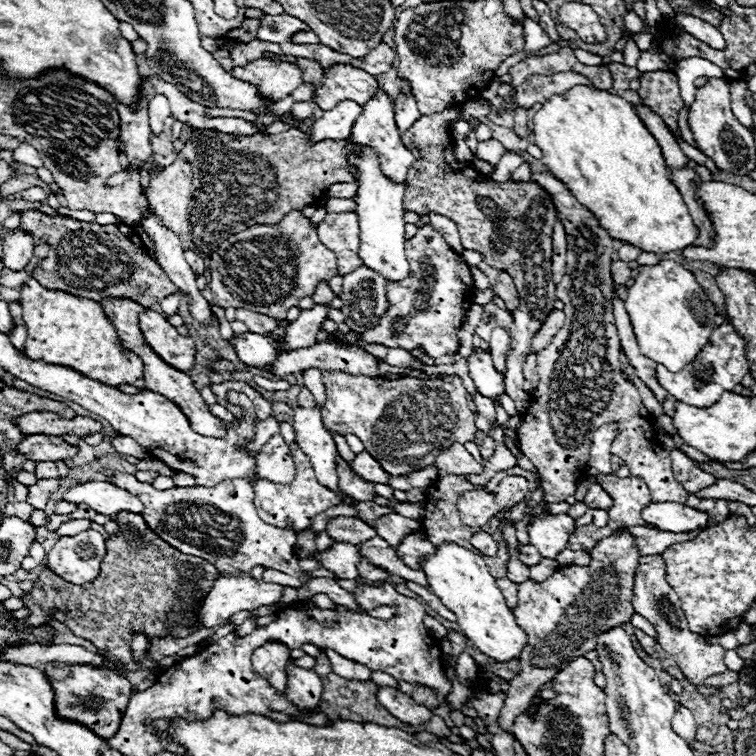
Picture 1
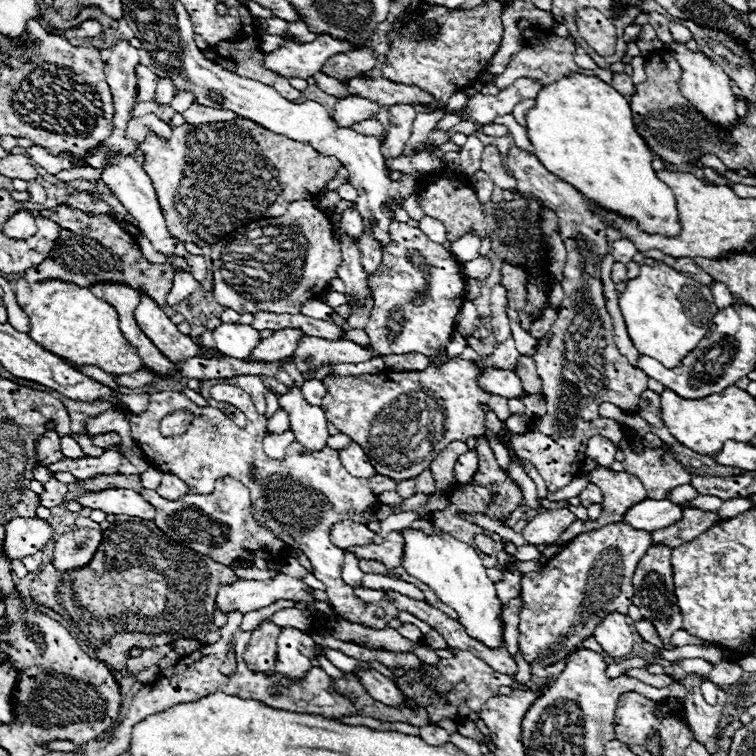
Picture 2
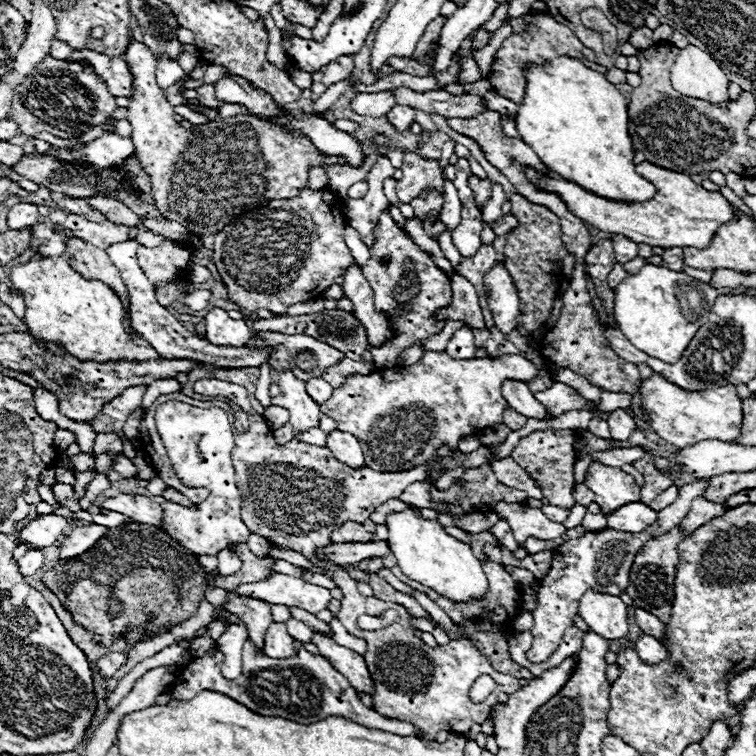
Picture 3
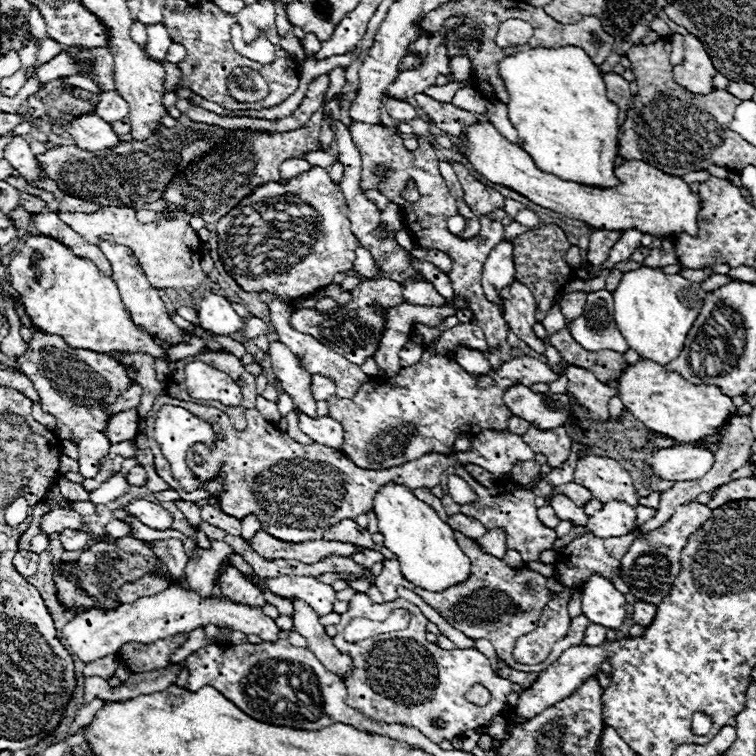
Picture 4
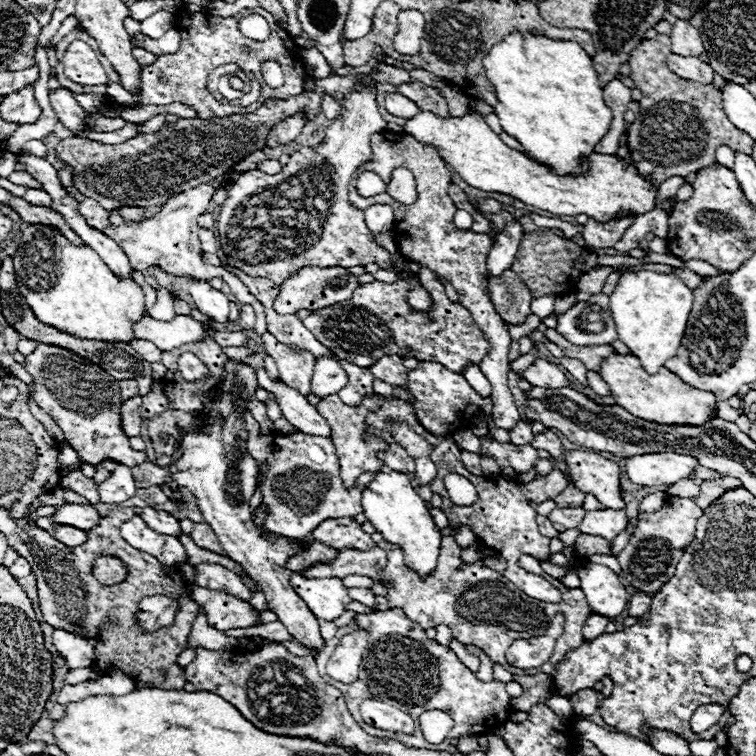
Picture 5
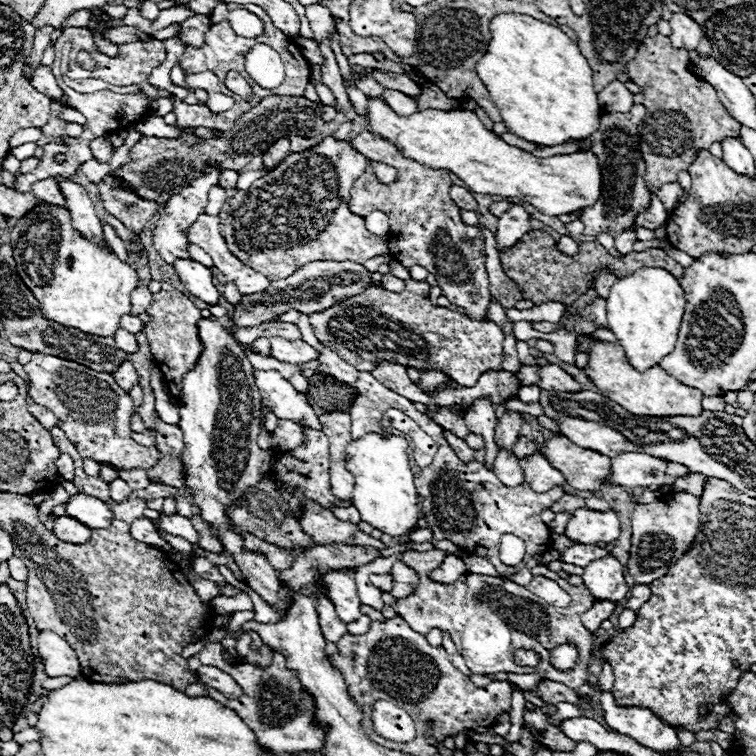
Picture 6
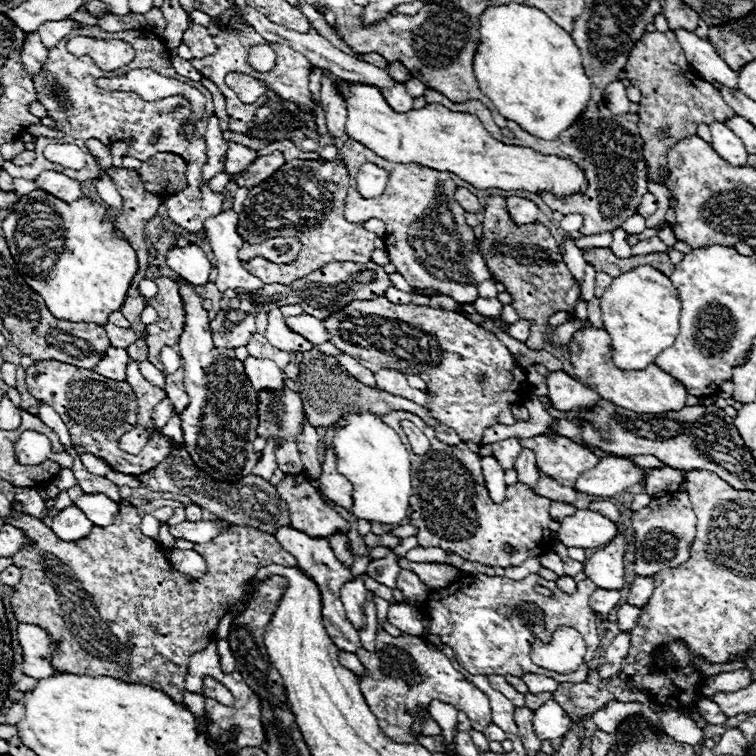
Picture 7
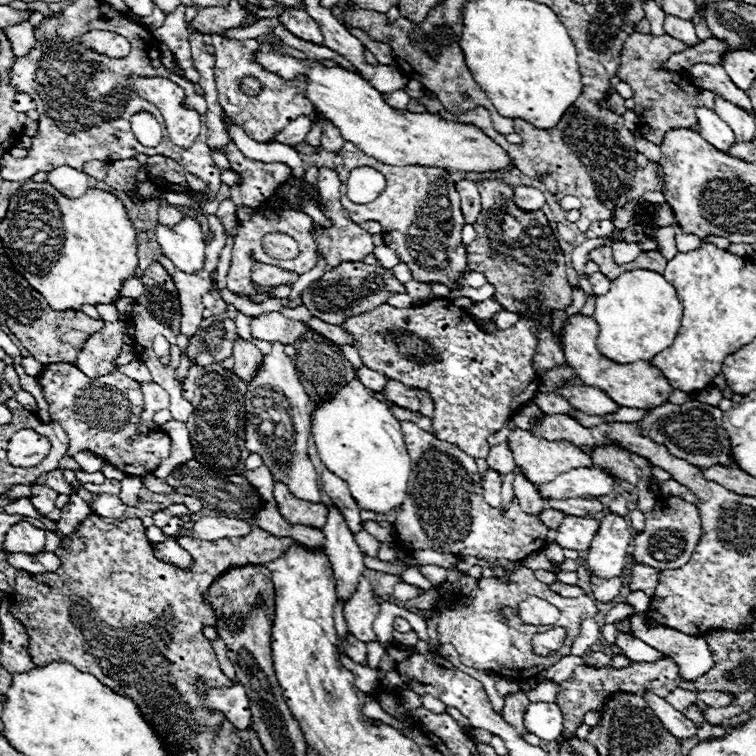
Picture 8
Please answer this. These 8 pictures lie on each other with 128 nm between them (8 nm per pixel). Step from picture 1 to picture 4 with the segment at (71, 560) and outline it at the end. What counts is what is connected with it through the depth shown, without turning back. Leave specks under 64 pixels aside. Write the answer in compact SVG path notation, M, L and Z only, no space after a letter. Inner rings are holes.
M110 522L108 526L106 526L106 530L104 532L108 532L108 534L112 534L114 538L122 538L122 536L132 536L132 528L126 524L126 522ZM62 530L60 532L60 542L62 542L64 550L80 550L80 548L86 546L86 542L90 538L92 536L82 532L82 530Z

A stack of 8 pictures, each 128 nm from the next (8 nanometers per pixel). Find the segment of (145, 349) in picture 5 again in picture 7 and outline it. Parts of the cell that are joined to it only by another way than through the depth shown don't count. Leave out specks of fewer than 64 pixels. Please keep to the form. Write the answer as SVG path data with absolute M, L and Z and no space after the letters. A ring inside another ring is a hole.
M110 322L104 324L104 330L106 330L110 342L112 342L114 346L122 346L122 348L128 348L128 346L130 346L132 342L136 342L136 338L138 338L138 334L136 334L132 328L118 328L118 326L110 324Z

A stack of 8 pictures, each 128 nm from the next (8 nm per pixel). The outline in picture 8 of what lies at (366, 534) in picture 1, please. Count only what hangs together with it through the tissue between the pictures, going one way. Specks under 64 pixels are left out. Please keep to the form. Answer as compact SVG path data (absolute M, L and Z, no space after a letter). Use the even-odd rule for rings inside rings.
M276 482L276 486L274 486L274 498L276 498L278 510L286 522L312 526L312 528L324 526L326 514L328 514L328 508L324 504L300 500L294 494L290 494L290 490L280 482ZM428 564L428 566L418 566L418 568L420 568L420 572L422 572L430 582L434 582L434 584L442 584L442 582L446 582L446 578L448 578L446 568L442 568L442 566L432 566L432 564Z

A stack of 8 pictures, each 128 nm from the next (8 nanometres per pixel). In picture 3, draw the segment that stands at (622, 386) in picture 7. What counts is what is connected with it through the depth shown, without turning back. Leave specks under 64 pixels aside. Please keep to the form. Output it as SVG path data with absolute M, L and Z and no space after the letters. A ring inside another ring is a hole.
M652 372L650 378L638 386L642 396L642 412L650 418L650 428L666 442L684 448L700 440L722 440L732 442L740 434L742 424L742 400L736 396L736 388L722 386L712 390L690 392L674 386L664 376Z

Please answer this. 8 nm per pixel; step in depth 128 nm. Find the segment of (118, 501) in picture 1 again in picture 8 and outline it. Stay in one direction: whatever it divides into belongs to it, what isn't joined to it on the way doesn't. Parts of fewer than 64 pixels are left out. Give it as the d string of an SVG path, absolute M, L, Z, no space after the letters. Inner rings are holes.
M202 516L194 522L192 532L186 536L202 538L202 540L220 540L220 538L234 538L234 536L246 536L252 530L252 526L246 520L236 520L228 516Z

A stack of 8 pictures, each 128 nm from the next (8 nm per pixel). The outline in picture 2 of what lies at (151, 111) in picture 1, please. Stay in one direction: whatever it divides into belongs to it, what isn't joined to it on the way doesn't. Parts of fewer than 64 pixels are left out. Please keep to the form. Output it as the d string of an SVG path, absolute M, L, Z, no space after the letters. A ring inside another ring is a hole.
M158 78L158 88L156 88L156 104L170 104L172 96L176 92L176 86L168 78Z

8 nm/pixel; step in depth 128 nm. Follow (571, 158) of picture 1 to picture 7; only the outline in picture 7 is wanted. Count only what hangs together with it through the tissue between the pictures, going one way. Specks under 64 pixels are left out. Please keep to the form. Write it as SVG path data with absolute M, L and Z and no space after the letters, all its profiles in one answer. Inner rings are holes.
M516 2L488 6L478 18L478 24L480 46L474 54L474 76L480 90L494 102L496 110L504 118L518 122L526 132L538 138L558 138L558 134L582 114L586 102L590 100L590 80L584 74L580 50L576 48L570 34L550 20L542 10Z

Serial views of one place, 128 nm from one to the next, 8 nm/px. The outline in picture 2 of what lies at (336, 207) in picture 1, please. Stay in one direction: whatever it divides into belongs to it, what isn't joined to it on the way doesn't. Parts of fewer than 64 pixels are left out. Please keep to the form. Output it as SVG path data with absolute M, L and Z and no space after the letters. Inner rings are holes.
M350 208L341 214L341 229L357 240L362 234L362 219L356 208Z

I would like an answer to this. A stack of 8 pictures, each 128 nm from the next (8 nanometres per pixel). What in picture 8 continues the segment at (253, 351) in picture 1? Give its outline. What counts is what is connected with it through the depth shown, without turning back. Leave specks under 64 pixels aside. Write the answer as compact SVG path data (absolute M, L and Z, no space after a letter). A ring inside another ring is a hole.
M184 216L172 228L158 222L156 242L160 244L162 254L166 254L166 258L170 258L180 270L186 270L188 274L194 270L202 270L206 244L200 224L190 216Z

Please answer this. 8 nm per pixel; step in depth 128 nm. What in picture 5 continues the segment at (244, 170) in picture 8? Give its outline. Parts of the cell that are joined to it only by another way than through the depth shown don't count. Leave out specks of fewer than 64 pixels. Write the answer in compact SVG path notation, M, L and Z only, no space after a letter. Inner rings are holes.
M296 114L294 118L288 118L286 122L280 122L278 126L274 126L274 130L268 136L266 146L268 148L278 148L278 146L286 146L292 140L296 140L296 136L300 134L300 130L304 128L306 120L302 118L302 114Z

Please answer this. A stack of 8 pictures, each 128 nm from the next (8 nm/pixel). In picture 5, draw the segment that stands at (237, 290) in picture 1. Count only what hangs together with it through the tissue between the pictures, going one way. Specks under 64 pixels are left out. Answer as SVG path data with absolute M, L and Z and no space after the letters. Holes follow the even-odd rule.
M364 86L364 88L366 88L364 92L352 92L344 98L342 112L336 118L336 122L326 130L324 140L314 148L302 148L302 150L294 152L282 172L270 176L270 174L252 170L252 172L242 174L236 180L236 184L230 188L230 194L228 194L224 206L220 208L218 220L216 220L218 240L220 240L220 248L226 254L226 262L230 262L232 266L236 266L240 270L246 270L246 274L254 274L254 278L256 276L270 278L272 282L278 282L278 286L290 274L294 274L294 270L300 270L302 266L346 266L346 268L352 268L352 266L366 266L368 262L376 262L382 268L392 266L390 252L386 248L378 246L374 240L370 240L370 230L364 222L364 212L354 208L348 202L348 182L352 180L352 174L364 162L372 160L370 134L386 128L386 122L382 120L376 100L374 100L376 88L374 86ZM282 182L296 184L296 186L292 186L292 192L286 192L280 198L280 200L290 200L288 204L284 204L280 208L262 206L262 210L254 212L252 216L244 216L250 196L256 196L262 190L272 190L272 188L280 186Z

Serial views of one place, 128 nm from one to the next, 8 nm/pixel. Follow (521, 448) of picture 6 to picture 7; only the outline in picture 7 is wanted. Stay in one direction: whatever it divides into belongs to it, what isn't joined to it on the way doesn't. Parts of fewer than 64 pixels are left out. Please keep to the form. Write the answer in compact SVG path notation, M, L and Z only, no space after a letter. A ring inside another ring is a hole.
M522 448L516 464L514 464L514 470L518 472L518 482L526 484L530 490L536 488L538 484L538 470L536 470L536 458L534 458L534 452L528 450L528 448Z

